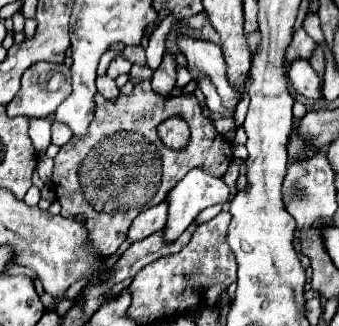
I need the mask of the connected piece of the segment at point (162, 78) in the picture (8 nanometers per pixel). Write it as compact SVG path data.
M165 54L159 70L155 70L155 74L153 74L153 80L151 80L153 90L157 94L169 96L169 92L175 86L175 76L177 76L177 62L175 62L175 58L171 54Z

